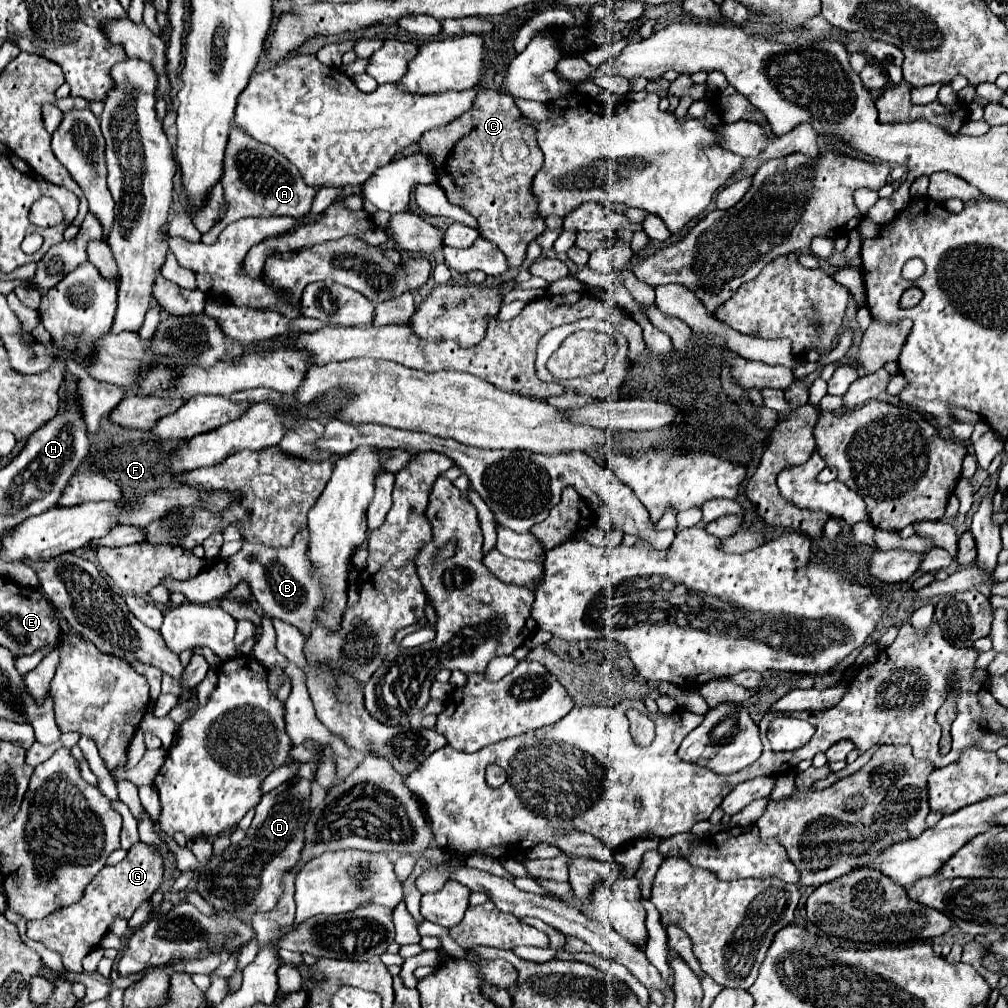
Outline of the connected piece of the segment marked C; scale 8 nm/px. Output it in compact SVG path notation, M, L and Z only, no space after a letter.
M483 88L483 94L475 98L475 110L467 110L463 118L457 118L439 130L427 130L419 142L419 148L431 154L437 184L445 190L449 202L463 206L471 216L475 216L479 222L479 234L501 248L507 256L509 268L519 268L525 260L529 242L545 230L545 222L537 216L535 198L531 194L531 180L543 164L543 152L535 142L535 130L521 122L521 112L517 110L515 100L507 94Z

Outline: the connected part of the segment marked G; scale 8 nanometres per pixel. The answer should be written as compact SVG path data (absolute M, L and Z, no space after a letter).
M137 842L119 864L105 866L103 870L99 870L99 874L85 888L85 894L79 902L61 908L43 920L27 922L27 936L45 944L49 950L59 952L63 956L65 968L69 972L81 974L83 958L99 946L113 918L115 916L131 918L135 908L141 902L149 900L161 884L163 884L163 858L159 850L155 846Z

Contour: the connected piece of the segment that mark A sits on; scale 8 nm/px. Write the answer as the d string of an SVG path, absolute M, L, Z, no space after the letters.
M231 130L229 144L225 152L225 176L221 180L227 200L227 214L225 218L213 226L207 234L203 234L203 242L211 244L219 234L223 232L223 226L237 222L239 218L249 216L291 216L291 218L305 218L311 212L311 202L319 188L311 188L303 182L303 176L299 170L281 156L275 148L255 142L251 136L247 136L241 130Z

